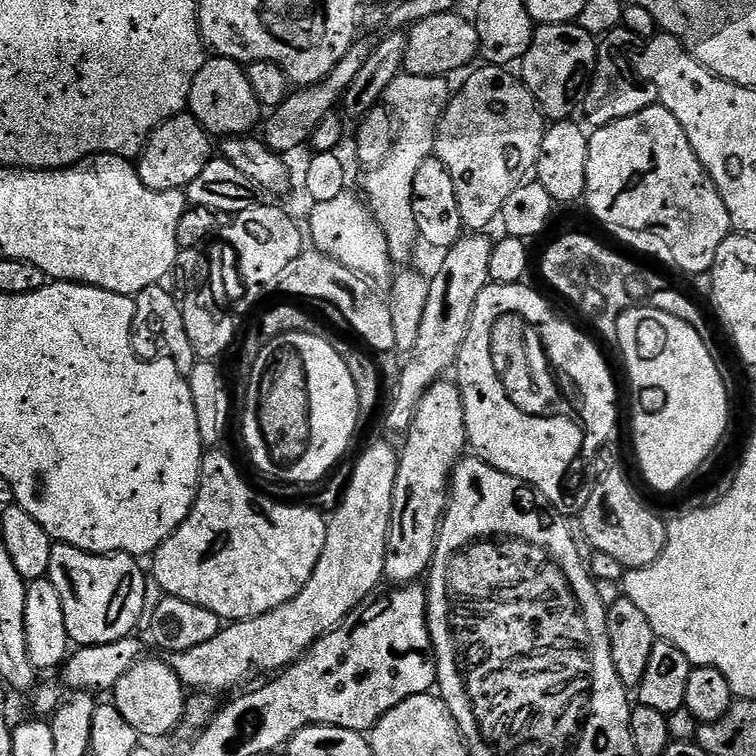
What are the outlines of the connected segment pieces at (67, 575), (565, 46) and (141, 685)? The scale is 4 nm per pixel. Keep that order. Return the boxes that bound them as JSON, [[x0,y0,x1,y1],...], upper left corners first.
[[47,543,146,646],[522,22,597,121],[114,658,186,737]]

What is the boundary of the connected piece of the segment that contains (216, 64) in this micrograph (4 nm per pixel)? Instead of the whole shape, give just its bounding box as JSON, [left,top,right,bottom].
[188,58,262,138]

